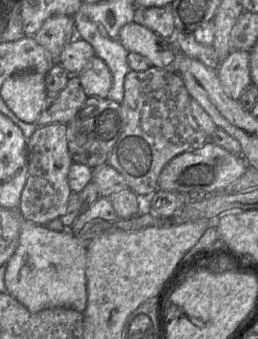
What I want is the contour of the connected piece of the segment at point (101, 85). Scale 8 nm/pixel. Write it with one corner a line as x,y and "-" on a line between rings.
93,56
78,78
87,97
107,98
112,86
112,74
103,59

